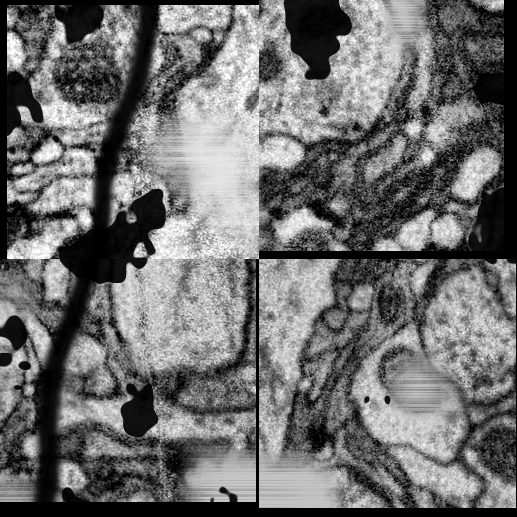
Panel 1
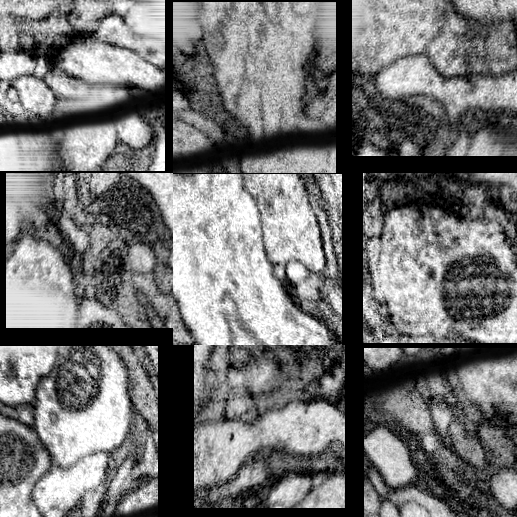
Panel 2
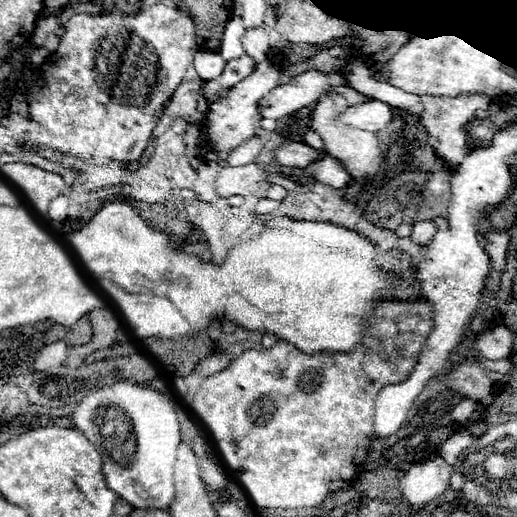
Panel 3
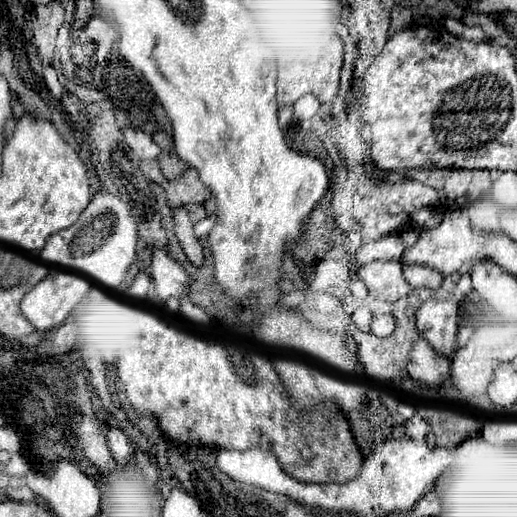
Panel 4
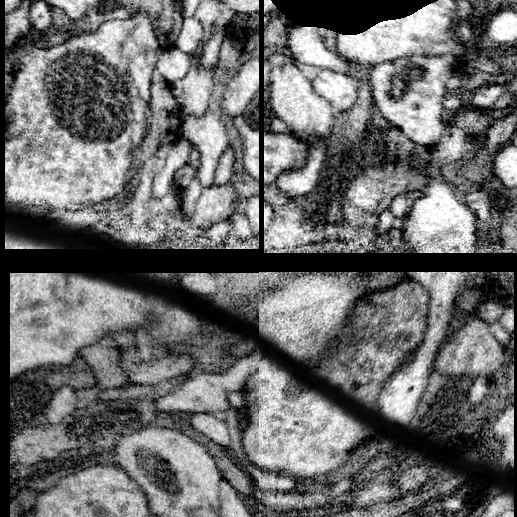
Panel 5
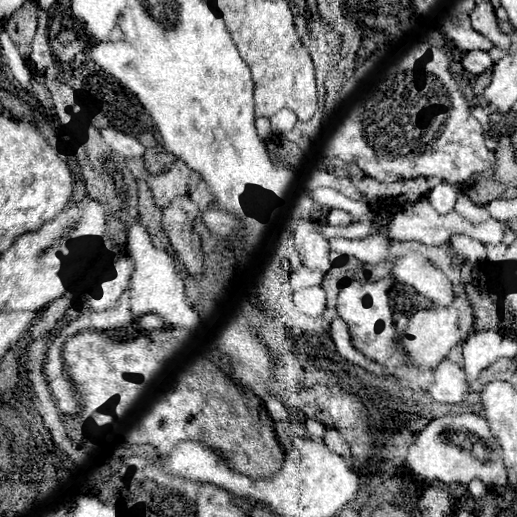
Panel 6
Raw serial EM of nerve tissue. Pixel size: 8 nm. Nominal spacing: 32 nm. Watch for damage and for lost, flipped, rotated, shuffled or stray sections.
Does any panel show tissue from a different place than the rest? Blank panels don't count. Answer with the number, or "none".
none

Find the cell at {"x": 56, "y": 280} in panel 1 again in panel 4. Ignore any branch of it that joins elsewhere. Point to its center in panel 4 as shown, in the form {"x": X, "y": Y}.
{"x": 506, "y": 389}

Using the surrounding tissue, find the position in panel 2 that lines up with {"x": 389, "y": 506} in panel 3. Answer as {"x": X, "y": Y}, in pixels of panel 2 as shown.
{"x": 477, "y": 459}

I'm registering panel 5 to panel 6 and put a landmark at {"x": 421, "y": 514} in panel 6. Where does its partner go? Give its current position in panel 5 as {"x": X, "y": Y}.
{"x": 475, "y": 136}

